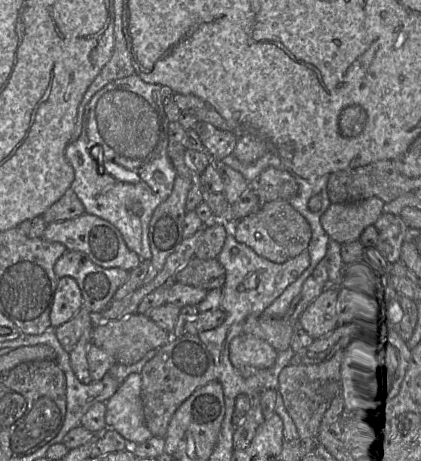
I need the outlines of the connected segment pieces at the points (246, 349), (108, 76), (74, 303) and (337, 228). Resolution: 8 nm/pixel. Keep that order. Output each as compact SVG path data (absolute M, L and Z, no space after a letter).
M241 334L229 344L229 359L237 369L245 366L258 370L269 368L275 363L278 354L268 342L251 334Z
M123 5L121 16L114 17L115 44L112 56L85 92L78 106L77 119L83 119L83 117L85 117L84 109L86 105L100 89L114 80L126 78L135 74L135 68L132 64L130 52L127 49L126 38L123 31L122 13Z
M59 278L50 312L51 329L69 321L82 306L82 294L75 279Z
M377 197L331 204L321 217L321 225L331 241L341 245L359 242L364 230L383 214L384 205L384 201Z

